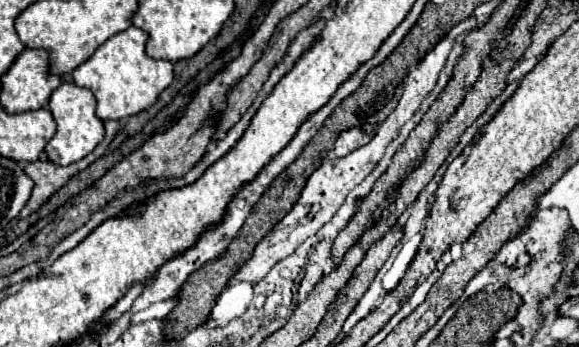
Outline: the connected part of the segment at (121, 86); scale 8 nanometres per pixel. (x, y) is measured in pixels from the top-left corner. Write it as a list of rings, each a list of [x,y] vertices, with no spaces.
[[[129,27],[111,39],[107,39],[85,63],[81,63],[73,73],[73,81],[81,87],[93,91],[97,99],[97,117],[107,119],[123,119],[137,115],[149,109],[159,93],[173,83],[173,63],[171,61],[157,61],[147,57],[145,43],[149,35],[139,27]]]

